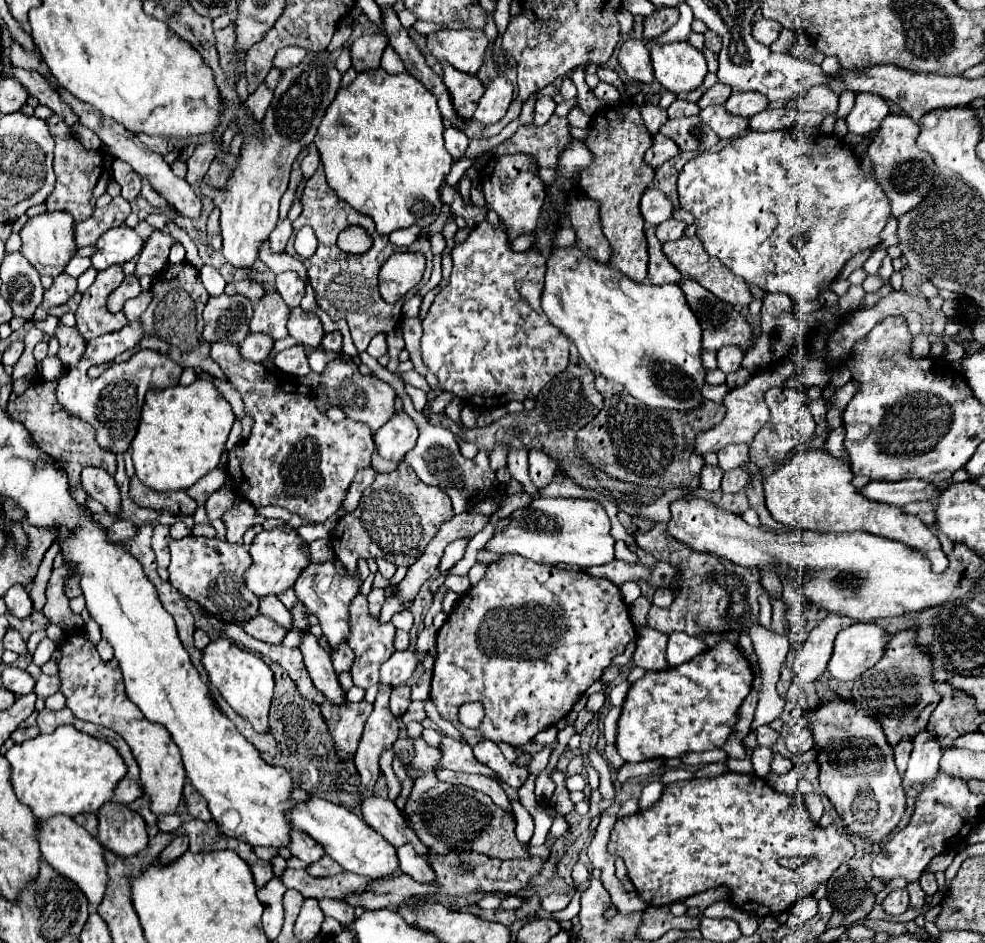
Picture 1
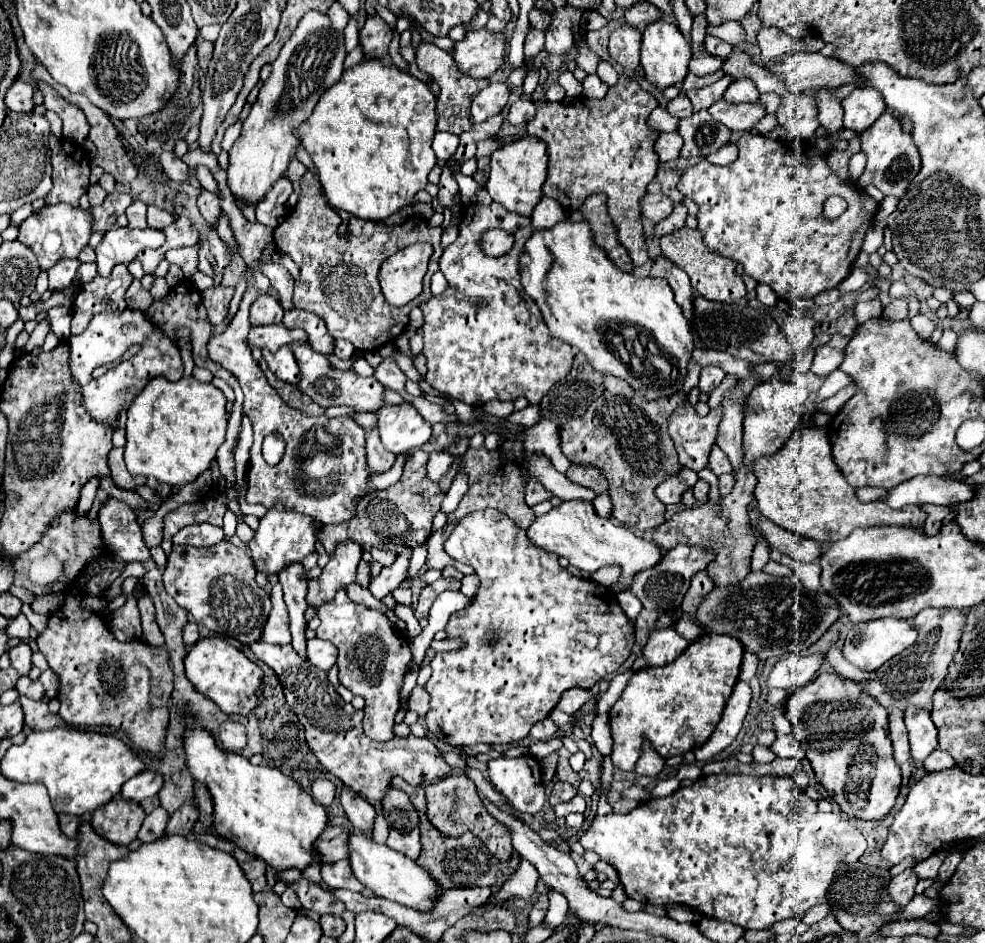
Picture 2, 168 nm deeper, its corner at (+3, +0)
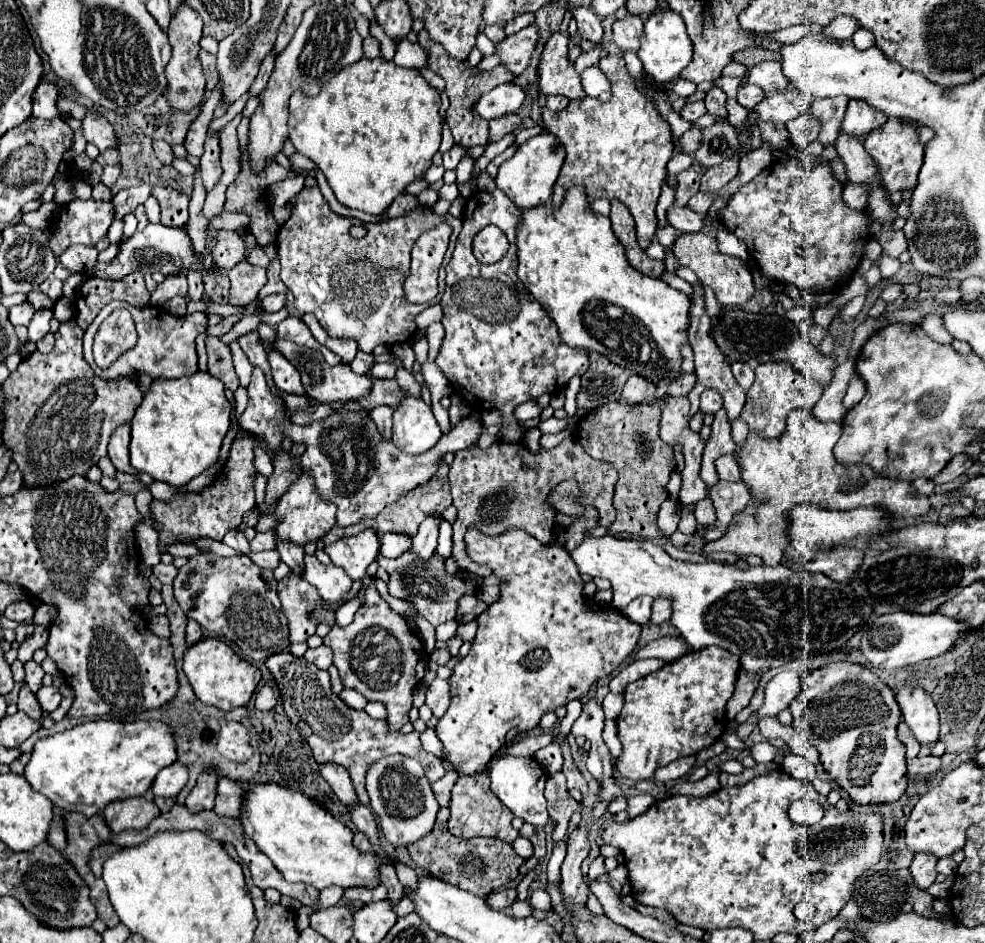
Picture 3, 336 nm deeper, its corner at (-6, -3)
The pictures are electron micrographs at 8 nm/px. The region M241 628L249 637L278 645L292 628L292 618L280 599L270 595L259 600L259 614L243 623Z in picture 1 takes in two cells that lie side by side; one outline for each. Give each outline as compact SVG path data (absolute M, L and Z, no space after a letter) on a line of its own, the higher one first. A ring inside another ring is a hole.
M270 595L259 600L259 614L272 618L286 632L292 628L292 618L289 609L275 595Z
M260 614L243 623L241 628L249 637L254 637L254 639L265 641L265 643L270 643L271 645L280 644L285 635L287 635L285 629L276 624L275 620Z

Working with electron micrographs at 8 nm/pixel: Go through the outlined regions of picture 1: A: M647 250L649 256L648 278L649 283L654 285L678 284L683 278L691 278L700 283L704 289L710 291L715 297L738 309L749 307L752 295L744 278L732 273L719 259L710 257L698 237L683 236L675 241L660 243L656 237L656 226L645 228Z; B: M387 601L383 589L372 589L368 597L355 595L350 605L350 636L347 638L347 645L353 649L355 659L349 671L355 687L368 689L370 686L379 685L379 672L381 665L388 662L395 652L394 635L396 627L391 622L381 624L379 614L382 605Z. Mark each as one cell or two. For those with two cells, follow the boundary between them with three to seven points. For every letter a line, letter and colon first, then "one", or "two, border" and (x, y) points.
A: two, border (663, 244), (661, 246), (663, 253), (683, 277)
B: two, border (366, 597), (367, 612), (371, 616), (378, 618)

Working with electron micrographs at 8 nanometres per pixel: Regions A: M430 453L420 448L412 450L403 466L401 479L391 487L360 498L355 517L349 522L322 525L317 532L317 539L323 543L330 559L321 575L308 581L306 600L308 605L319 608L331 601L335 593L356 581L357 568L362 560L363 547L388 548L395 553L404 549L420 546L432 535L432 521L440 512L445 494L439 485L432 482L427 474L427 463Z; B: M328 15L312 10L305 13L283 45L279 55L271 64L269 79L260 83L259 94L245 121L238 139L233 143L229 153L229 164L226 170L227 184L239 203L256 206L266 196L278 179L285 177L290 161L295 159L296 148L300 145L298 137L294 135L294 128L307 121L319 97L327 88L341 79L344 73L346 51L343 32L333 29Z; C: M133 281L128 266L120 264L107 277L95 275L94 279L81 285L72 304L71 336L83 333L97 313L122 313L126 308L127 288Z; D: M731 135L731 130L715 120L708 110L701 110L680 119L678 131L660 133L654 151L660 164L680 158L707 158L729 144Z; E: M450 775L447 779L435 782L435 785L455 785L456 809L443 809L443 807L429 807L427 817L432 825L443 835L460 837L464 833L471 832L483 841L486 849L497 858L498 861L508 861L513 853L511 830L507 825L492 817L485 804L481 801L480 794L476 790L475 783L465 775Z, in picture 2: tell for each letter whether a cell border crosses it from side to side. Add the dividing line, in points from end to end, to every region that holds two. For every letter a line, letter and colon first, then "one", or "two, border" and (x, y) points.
A: two, border (363, 546), (353, 539), (342, 540), (330, 556)
B: one
C: one
D: two, border (678, 131), (683, 142), (679, 152), (680, 157)
E: one

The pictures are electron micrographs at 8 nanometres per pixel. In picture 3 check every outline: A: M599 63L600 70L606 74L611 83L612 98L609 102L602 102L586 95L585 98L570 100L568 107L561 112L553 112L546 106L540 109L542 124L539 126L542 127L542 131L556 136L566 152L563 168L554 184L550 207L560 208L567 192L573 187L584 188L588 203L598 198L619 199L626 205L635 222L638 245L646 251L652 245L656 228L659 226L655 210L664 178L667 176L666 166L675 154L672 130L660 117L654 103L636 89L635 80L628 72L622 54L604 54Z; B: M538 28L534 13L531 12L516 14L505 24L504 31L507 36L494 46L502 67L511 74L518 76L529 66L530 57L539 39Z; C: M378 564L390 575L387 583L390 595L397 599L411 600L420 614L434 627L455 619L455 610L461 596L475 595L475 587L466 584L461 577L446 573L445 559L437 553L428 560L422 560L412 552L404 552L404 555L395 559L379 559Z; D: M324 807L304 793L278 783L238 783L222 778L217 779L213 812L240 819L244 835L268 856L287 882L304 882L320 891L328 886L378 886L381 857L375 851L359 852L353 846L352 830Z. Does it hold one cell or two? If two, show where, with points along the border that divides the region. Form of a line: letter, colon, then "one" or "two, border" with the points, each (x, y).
A: one
B: two, border (534, 23), (520, 29), (507, 35)
C: one
D: two, border (242, 783), (240, 801), (238, 818)

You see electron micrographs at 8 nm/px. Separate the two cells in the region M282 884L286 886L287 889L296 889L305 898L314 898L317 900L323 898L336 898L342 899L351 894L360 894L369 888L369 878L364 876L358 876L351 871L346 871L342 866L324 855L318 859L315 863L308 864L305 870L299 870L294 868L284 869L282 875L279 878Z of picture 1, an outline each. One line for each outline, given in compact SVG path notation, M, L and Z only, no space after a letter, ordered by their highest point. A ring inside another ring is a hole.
M328 855L320 857L315 863L308 864L305 870L310 876L317 878L334 876L345 871L337 861Z
M284 869L279 878L287 889L296 889L305 898L342 899L351 894L360 894L369 888L369 878L358 876L351 871L328 877L312 877L306 870Z

